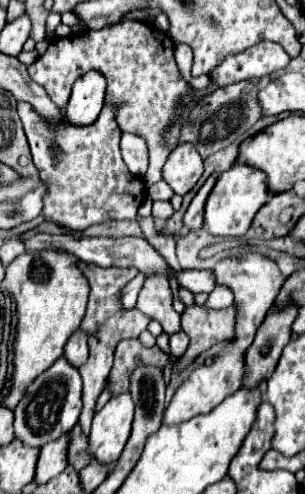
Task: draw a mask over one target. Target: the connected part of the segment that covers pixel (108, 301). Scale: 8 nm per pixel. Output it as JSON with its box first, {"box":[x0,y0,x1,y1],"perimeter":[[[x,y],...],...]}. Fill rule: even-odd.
{"box":[77,262,151,434],"perimeter":[[[77,262],[77,266],[81,268],[81,272],[85,274],[85,278],[89,280],[89,286],[91,286],[87,314],[81,322],[81,330],[87,332],[87,336],[89,336],[89,360],[85,362],[85,366],[79,368],[79,374],[83,378],[83,410],[81,410],[79,424],[81,424],[83,432],[87,434],[91,428],[91,418],[95,414],[93,410],[95,410],[97,396],[101,394],[105,380],[109,376],[109,370],[113,366],[113,352],[115,352],[117,342],[123,338],[137,338],[147,328],[151,318],[145,318],[145,314],[141,314],[137,308],[125,310],[121,306],[121,290],[129,280],[133,280],[137,276],[137,270],[133,270],[133,268],[99,268],[99,266],[93,266],[87,262]]]}

